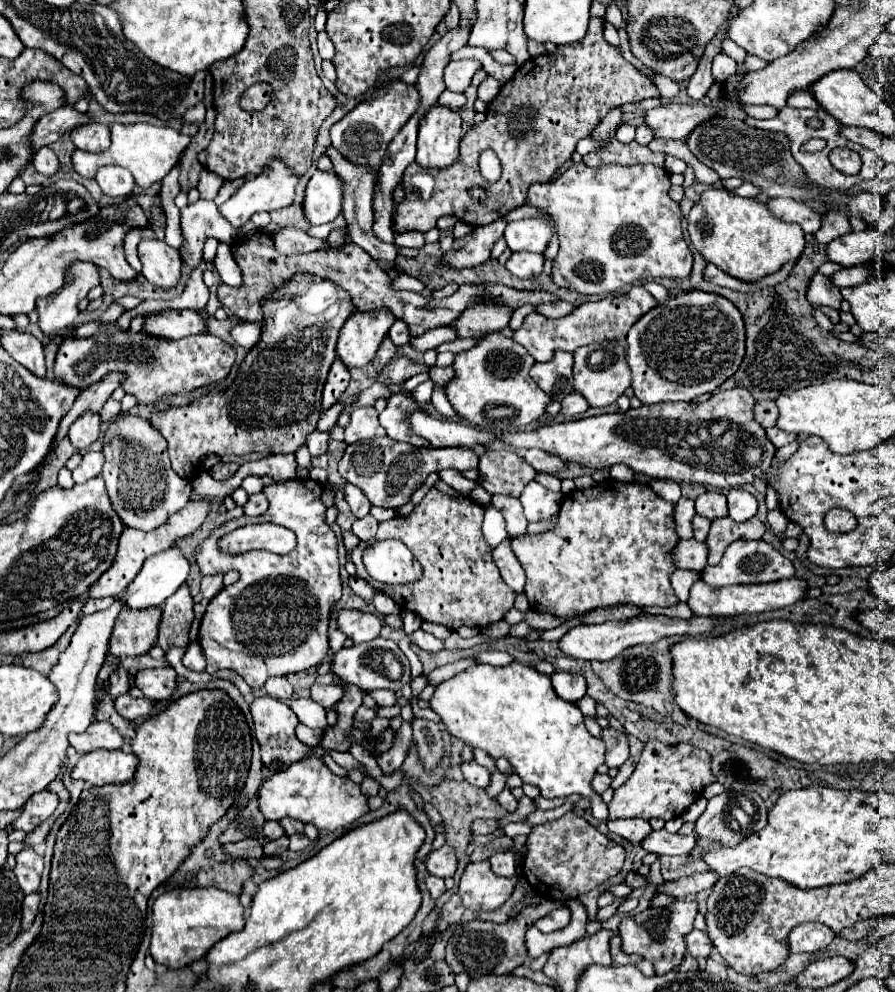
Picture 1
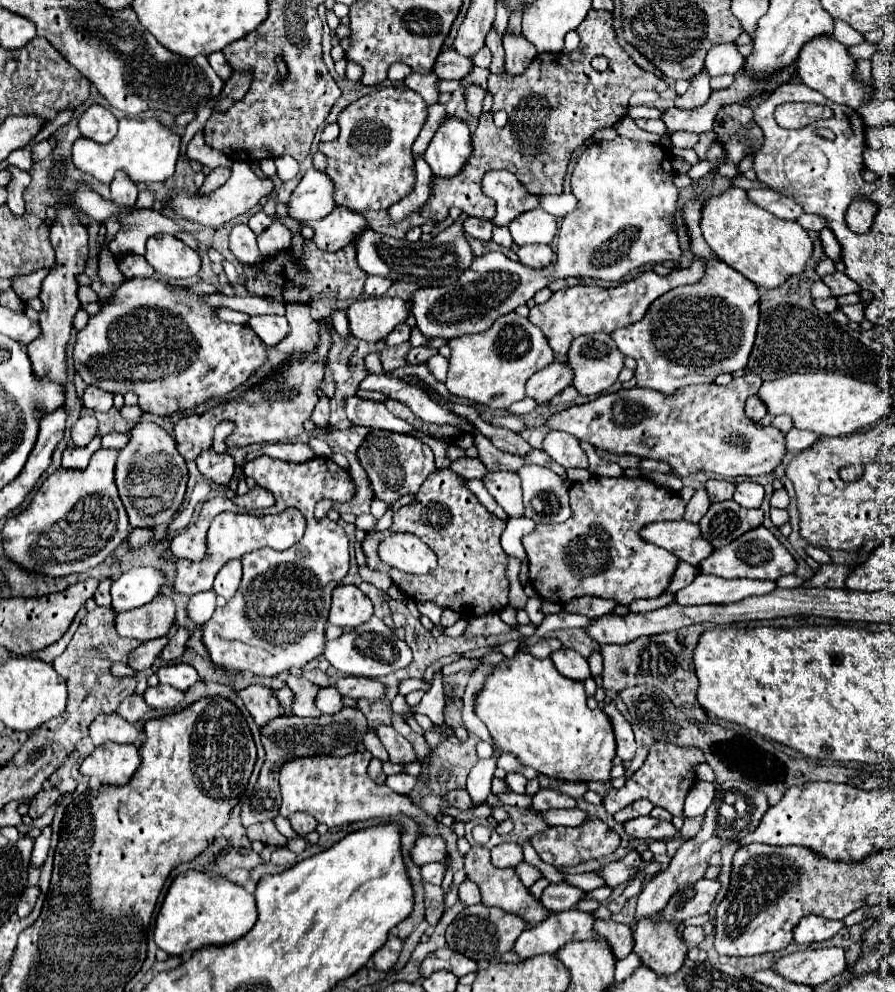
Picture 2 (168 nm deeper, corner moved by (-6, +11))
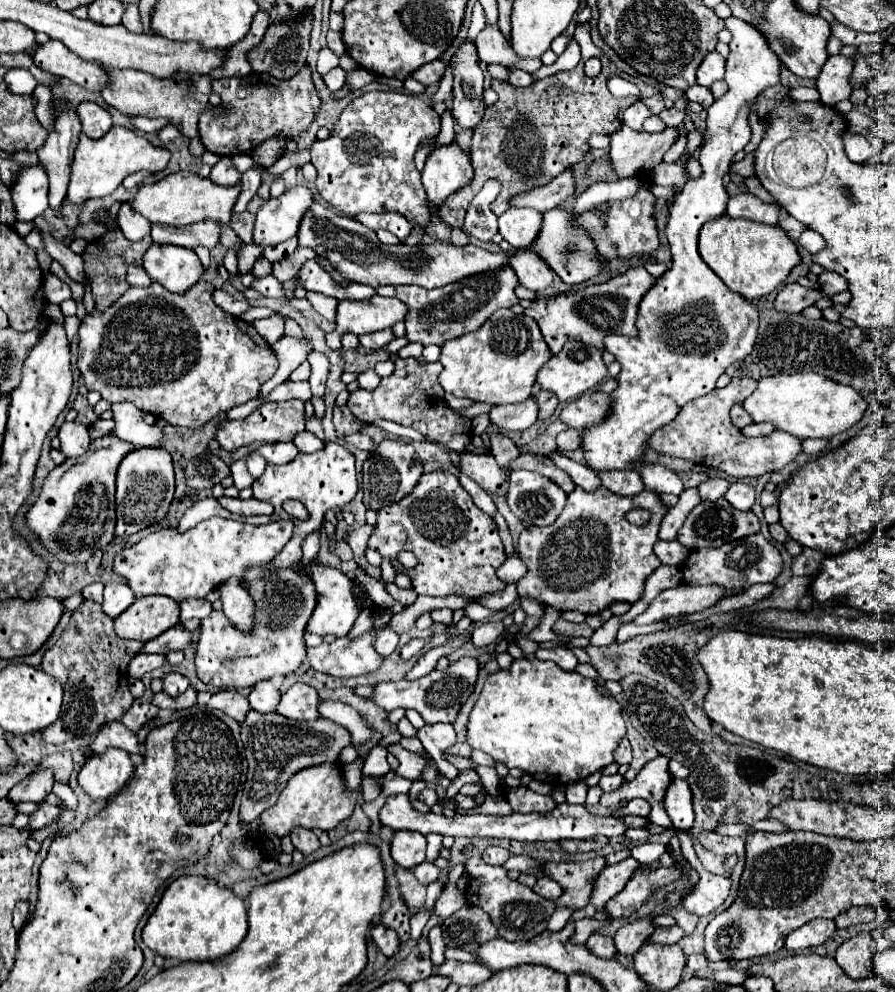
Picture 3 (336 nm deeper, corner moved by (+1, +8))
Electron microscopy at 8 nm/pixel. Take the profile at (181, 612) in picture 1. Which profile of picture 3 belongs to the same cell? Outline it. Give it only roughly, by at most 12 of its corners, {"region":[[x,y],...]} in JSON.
{"region":[[137,654],[127,672],[143,678],[151,670],[165,664],[163,654]]}

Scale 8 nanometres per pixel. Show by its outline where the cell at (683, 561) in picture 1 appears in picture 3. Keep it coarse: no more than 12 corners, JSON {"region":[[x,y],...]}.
{"region":[[659,540],[655,554],[661,564],[681,566],[689,550],[677,540]]}

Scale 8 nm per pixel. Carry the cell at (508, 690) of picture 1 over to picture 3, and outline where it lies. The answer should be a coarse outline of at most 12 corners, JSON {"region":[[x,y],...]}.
{"region":[[527,656],[485,680],[471,748],[581,782],[625,738],[597,680]]}

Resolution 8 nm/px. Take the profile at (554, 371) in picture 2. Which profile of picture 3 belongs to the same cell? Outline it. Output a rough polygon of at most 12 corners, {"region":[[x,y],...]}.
{"region":[[533,398],[493,406],[491,422],[505,432],[523,432],[537,422]]}

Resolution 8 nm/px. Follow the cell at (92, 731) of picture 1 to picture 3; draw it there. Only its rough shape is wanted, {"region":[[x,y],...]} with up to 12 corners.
{"region":[[123,722],[101,726],[93,752],[119,748],[141,752],[135,732]]}

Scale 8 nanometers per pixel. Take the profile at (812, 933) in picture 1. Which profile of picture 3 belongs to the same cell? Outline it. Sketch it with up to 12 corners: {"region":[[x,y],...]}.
{"region":[[813,920],[791,932],[787,950],[825,944],[833,920]]}

